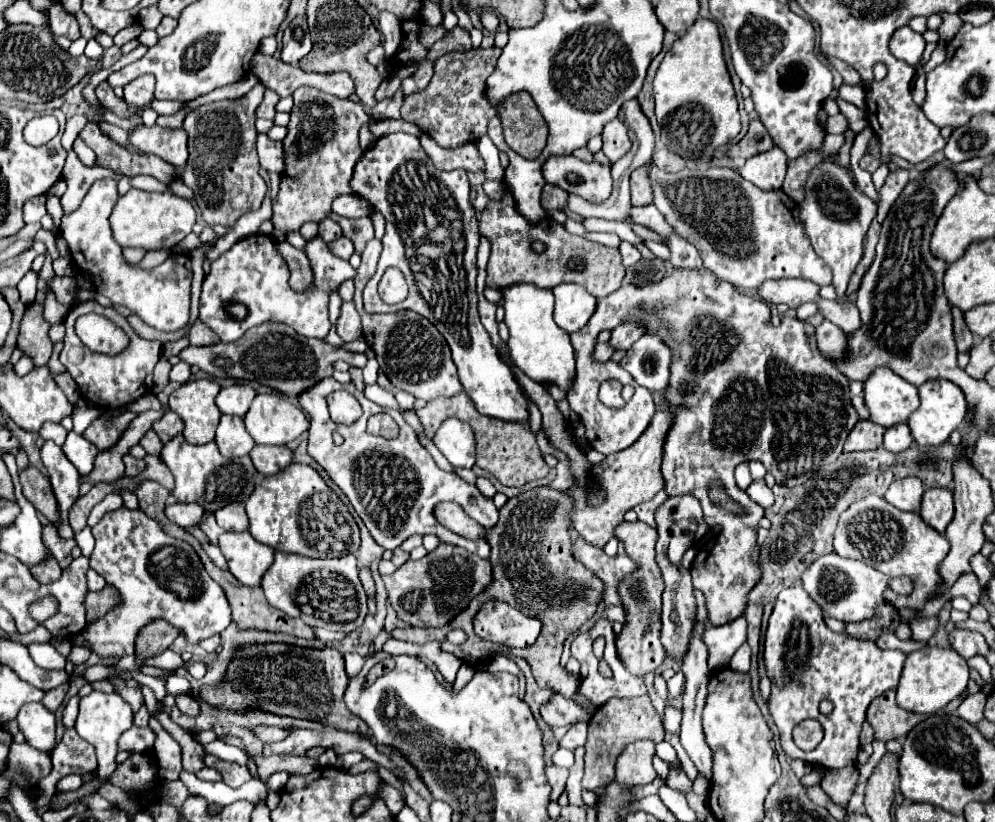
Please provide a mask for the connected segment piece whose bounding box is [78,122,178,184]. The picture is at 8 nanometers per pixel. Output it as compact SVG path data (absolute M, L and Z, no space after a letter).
M88 122L86 128L78 134L78 138L84 140L84 144L96 152L98 166L110 168L124 176L148 174L164 184L170 184L170 180L176 178L176 174L178 174L178 168L174 168L172 164L164 162L158 156L140 156L136 152L116 146L112 140L104 138L104 134L96 128L94 122Z

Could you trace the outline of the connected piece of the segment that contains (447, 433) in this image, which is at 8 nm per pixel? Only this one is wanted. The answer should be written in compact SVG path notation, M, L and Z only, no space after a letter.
M448 418L440 424L434 434L436 448L448 458L452 466L472 468L474 466L474 434L458 418Z

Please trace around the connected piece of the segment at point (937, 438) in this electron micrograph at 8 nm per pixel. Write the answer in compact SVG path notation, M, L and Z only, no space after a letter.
M930 380L928 384L922 384L918 390L920 390L920 406L908 418L910 432L912 432L914 440L920 446L940 446L940 444L944 444L948 440L948 436L966 418L966 398L964 398L964 392L956 384L952 384L948 380Z

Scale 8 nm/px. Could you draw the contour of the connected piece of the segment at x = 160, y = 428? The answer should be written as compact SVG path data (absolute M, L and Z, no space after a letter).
M166 410L166 414L160 420L153 423L152 429L165 444L184 430L184 424L182 424L182 420L172 410Z

